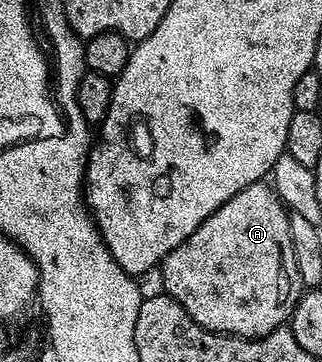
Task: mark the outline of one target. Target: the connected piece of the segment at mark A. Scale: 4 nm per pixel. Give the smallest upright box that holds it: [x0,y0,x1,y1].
[158,181,302,338]

